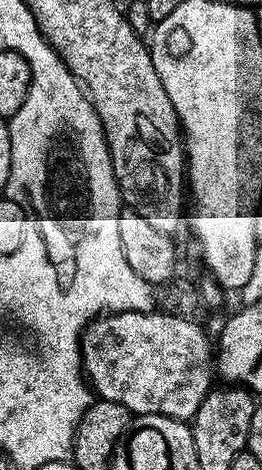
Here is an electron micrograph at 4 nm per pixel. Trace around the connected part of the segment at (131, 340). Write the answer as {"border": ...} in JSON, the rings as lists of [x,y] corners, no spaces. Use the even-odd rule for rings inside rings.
{"border":[[[127,310],[121,314],[105,314],[89,324],[88,329],[82,335],[82,361],[84,363],[84,373],[90,383],[97,399],[105,398],[114,404],[122,404],[133,415],[157,414],[158,416],[170,416],[181,420],[191,420],[196,417],[198,408],[202,400],[207,396],[209,390],[213,389],[212,374],[214,378],[214,342],[208,339],[208,334],[199,326],[192,322],[191,317],[179,314],[166,314],[163,312],[149,312],[147,310]]]}

